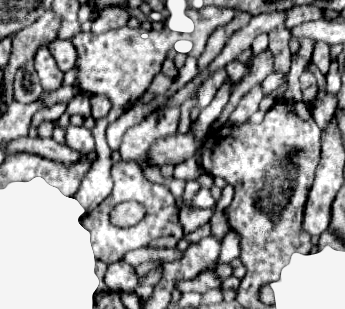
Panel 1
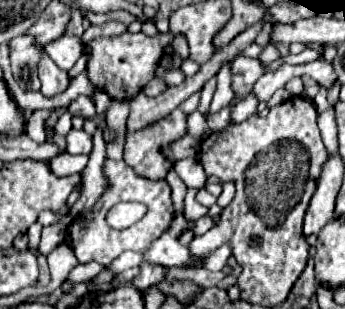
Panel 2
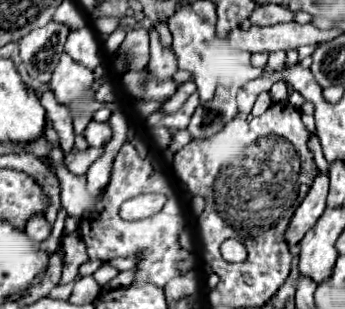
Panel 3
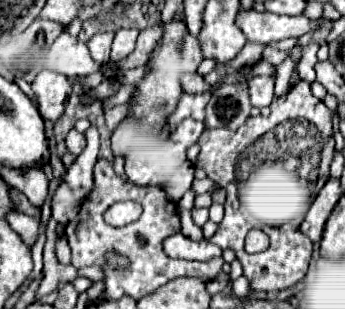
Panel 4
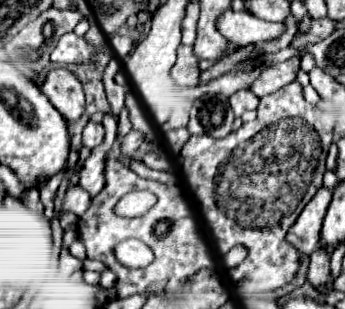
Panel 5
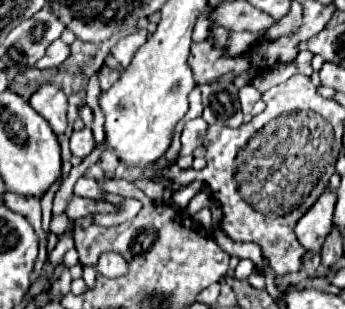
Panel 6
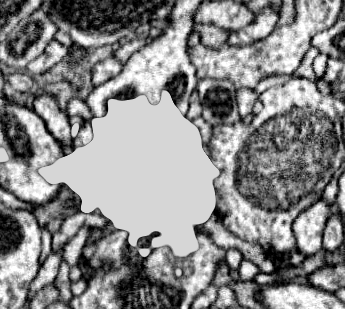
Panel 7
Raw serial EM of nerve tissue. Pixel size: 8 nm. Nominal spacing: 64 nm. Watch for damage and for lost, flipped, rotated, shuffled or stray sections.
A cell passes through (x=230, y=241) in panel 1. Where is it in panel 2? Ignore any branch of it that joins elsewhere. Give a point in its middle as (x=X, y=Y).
(x=217, y=261)

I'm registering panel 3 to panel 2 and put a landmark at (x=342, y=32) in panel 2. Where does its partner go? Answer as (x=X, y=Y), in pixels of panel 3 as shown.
(x=325, y=39)

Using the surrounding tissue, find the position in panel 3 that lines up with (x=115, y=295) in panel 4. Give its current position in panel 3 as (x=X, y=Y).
(x=134, y=287)

